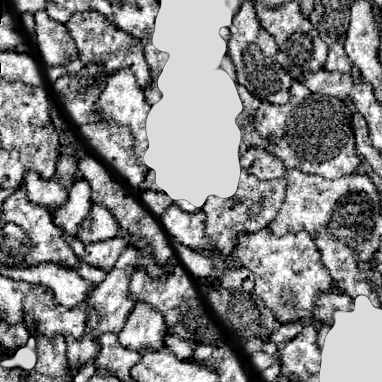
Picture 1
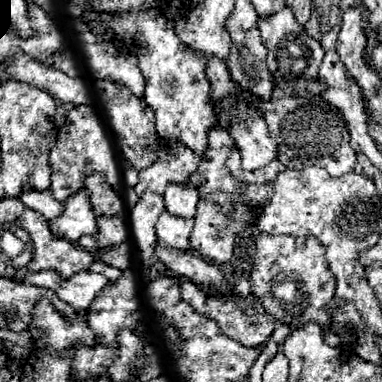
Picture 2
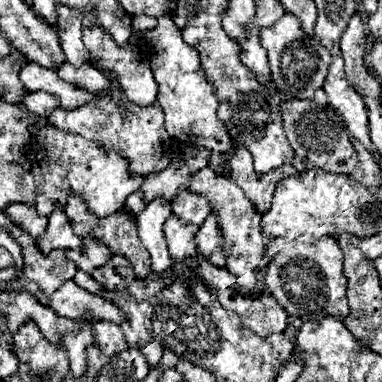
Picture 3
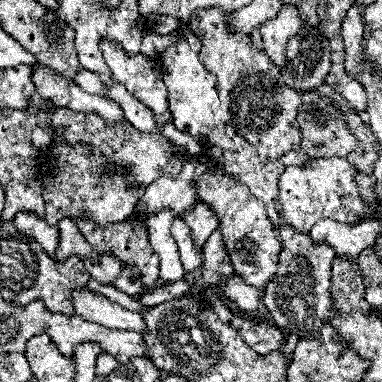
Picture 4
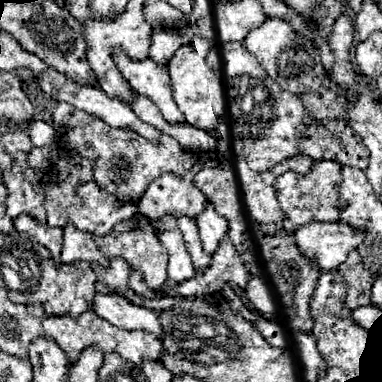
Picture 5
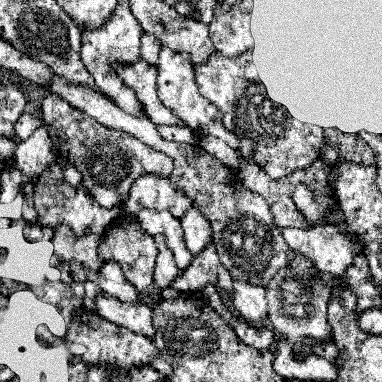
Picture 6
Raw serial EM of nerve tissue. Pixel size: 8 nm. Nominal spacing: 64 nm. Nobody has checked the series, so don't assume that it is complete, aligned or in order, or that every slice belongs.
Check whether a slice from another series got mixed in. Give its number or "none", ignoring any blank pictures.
none

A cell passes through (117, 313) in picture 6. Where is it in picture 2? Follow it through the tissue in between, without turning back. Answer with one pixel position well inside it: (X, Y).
(78, 291)

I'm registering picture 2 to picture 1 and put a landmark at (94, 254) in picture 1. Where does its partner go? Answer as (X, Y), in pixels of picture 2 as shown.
(98, 254)

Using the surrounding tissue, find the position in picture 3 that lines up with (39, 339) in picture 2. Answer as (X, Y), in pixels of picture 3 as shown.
(20, 348)

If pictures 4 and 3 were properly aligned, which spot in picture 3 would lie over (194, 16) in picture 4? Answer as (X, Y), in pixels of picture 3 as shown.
(191, 30)

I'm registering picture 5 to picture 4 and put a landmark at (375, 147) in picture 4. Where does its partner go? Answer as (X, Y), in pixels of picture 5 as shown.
(371, 150)

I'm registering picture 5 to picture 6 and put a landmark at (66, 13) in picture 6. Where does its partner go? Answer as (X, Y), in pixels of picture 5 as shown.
(74, 19)

